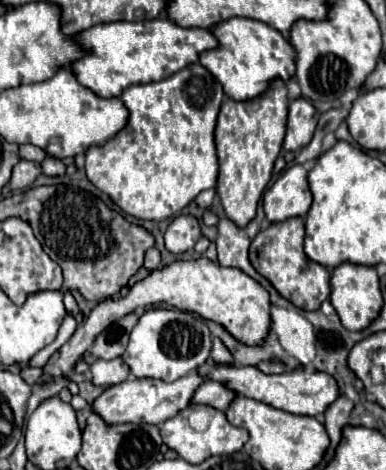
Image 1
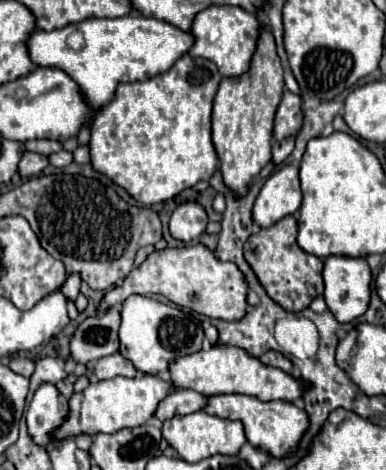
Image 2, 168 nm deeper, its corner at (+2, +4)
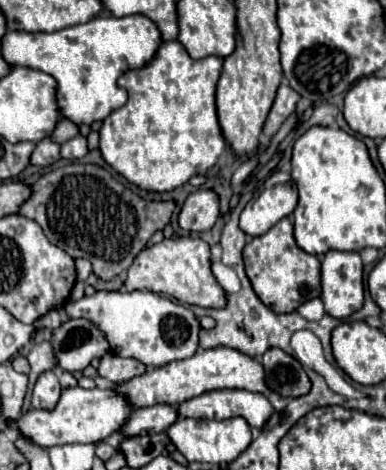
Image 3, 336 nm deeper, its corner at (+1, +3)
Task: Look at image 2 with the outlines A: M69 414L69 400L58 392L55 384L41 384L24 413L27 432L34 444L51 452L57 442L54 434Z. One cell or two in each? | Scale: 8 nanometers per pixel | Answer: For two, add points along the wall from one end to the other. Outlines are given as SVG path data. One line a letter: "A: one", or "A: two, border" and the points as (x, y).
A: one

